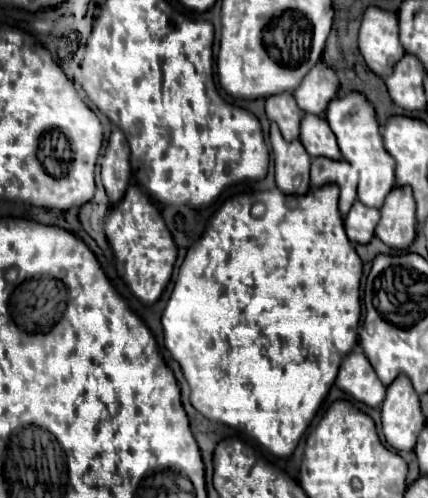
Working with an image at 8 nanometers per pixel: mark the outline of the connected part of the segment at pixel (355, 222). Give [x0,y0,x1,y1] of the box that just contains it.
[345,200,379,244]

